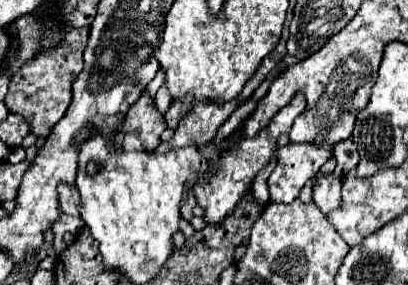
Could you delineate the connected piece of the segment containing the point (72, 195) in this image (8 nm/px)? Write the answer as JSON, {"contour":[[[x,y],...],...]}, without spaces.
{"contour":[[[61,185],[61,211],[79,215],[80,194],[75,185]]]}

